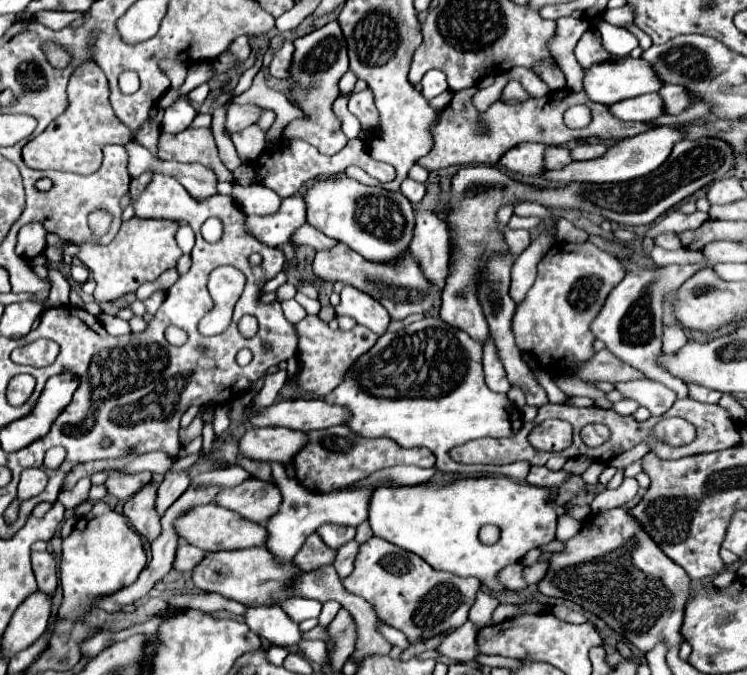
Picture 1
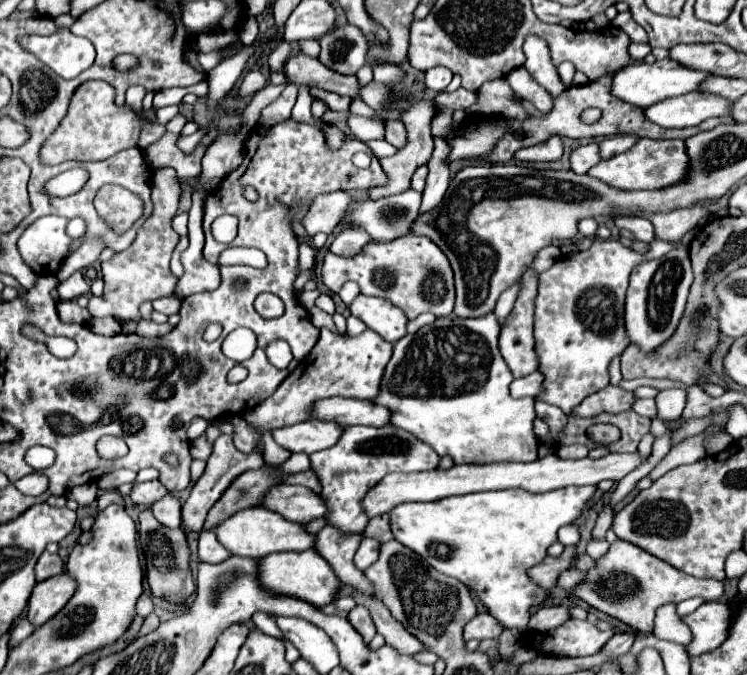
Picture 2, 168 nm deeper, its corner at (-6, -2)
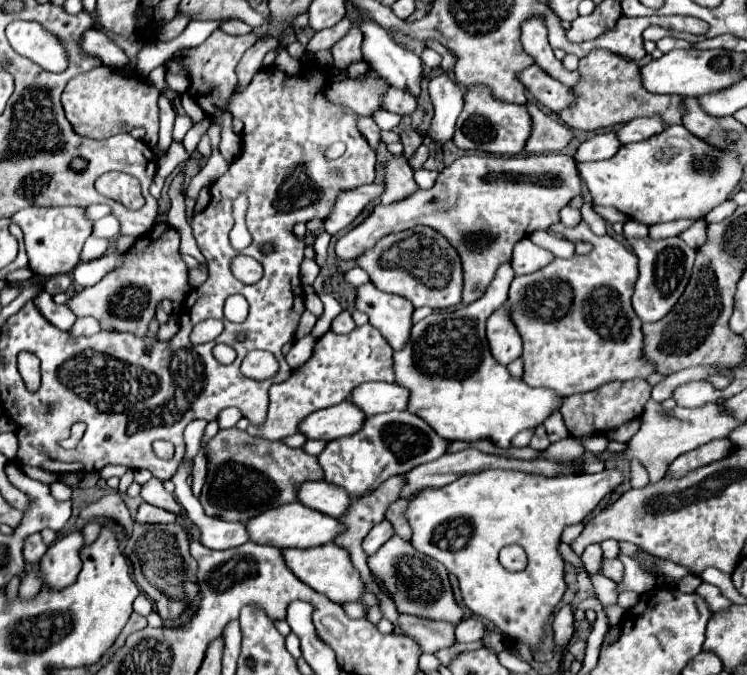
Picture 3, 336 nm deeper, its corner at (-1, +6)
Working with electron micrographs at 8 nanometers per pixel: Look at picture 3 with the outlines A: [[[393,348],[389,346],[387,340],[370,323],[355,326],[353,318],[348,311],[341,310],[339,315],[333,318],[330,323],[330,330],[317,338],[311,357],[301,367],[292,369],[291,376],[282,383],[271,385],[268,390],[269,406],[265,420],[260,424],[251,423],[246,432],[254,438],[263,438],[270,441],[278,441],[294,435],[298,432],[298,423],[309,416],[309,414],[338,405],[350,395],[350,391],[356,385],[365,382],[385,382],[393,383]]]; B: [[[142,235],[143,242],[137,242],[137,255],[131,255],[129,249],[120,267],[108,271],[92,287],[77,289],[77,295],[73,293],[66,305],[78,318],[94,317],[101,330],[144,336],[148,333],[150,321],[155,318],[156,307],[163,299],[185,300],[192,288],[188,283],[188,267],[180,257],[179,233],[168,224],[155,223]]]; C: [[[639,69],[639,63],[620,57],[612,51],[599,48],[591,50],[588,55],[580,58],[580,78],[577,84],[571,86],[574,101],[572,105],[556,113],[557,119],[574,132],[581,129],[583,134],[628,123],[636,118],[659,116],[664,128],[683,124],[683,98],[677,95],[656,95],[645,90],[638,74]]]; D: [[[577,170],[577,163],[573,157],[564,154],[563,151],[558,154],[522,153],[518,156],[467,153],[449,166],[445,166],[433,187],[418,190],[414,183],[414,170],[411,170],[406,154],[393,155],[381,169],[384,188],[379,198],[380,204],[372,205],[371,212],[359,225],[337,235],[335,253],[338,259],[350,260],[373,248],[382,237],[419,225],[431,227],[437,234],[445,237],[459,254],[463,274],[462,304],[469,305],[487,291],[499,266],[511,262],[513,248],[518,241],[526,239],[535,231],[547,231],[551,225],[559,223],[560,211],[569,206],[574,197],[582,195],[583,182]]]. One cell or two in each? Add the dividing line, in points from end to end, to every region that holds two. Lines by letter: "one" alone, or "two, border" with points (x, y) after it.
A: two, border (356, 326), (345, 333), (330, 330)
B: one
C: one
D: two, border (417, 190), (388, 204), (380, 204)

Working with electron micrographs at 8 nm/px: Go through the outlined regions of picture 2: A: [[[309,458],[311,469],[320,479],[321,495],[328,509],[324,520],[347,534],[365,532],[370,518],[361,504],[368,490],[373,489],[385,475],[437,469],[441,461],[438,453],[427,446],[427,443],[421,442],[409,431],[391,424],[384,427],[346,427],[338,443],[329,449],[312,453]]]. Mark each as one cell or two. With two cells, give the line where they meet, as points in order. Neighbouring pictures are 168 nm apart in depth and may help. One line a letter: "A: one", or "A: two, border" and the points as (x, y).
A: one

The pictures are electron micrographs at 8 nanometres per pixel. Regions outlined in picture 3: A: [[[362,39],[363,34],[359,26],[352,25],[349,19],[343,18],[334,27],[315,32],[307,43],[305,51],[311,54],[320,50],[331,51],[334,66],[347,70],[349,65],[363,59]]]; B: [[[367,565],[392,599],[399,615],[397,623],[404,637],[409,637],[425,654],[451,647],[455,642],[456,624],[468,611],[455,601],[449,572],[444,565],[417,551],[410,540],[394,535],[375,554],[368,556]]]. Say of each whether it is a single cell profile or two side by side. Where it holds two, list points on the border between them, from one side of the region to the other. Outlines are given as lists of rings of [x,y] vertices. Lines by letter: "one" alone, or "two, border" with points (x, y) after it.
A: two, border (352, 25), (340, 37), (329, 50)
B: two, border (399, 614), (413, 614), (436, 621), (446, 621), (455, 626)

